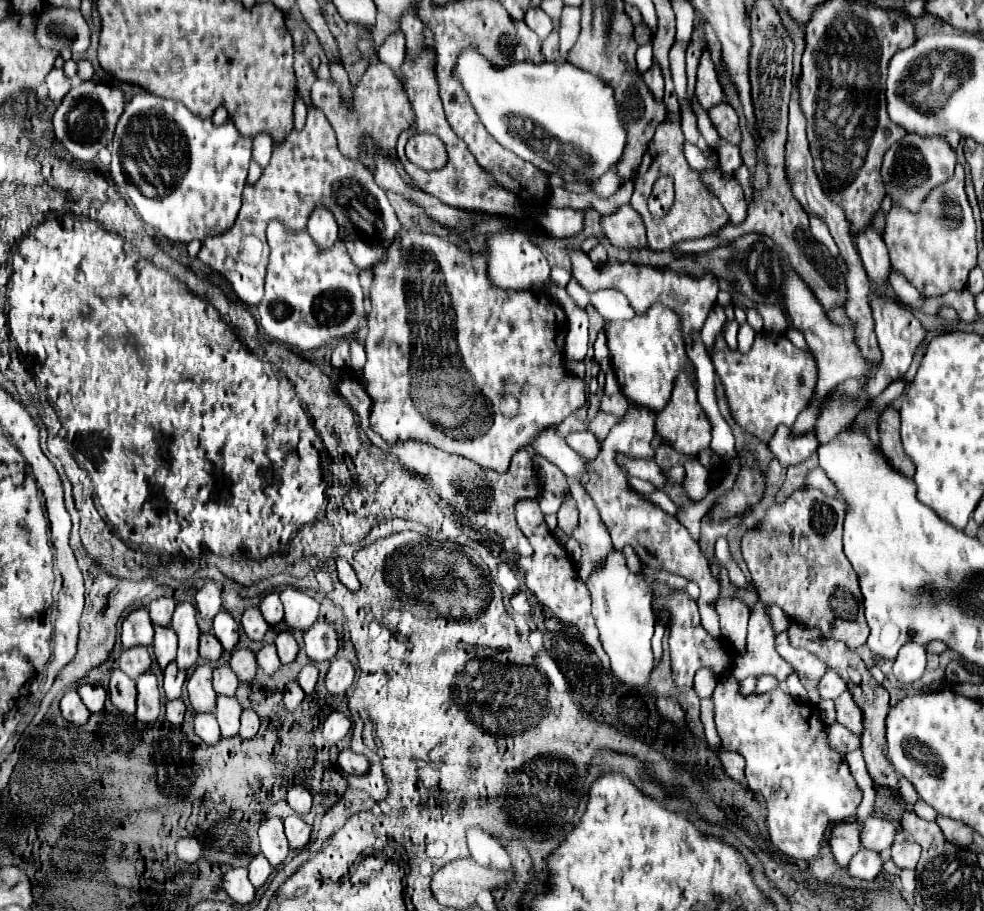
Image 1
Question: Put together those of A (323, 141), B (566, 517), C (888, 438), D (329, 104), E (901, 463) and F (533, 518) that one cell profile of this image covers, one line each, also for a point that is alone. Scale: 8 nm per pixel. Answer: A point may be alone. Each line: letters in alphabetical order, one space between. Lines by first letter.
A
B
C E
D
F

